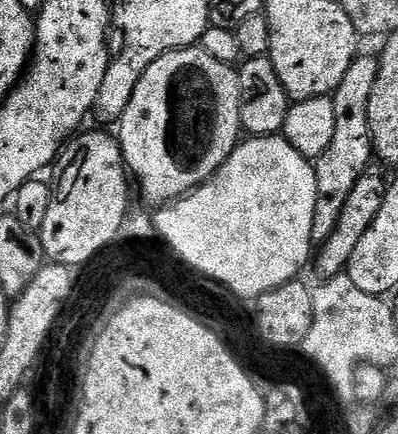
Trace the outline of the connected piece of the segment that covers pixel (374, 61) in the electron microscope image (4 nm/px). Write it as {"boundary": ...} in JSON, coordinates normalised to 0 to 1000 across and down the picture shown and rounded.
{"boundary":[[[940,127],[892,131],[864,182],[854,182],[854,200],[844,200],[834,217],[844,247],[844,302],[834,309],[834,329],[824,329],[824,348],[814,348],[814,357],[786,373],[794,403],[794,495],[784,514],[784,541],[791,558],[819,555],[824,541],[834,541],[844,505],[854,505],[854,486],[864,486],[864,468],[894,412],[905,412],[910,396],[935,376],[940,348],[927,306],[927,221],[945,191],[950,147],[952,134]]]}

